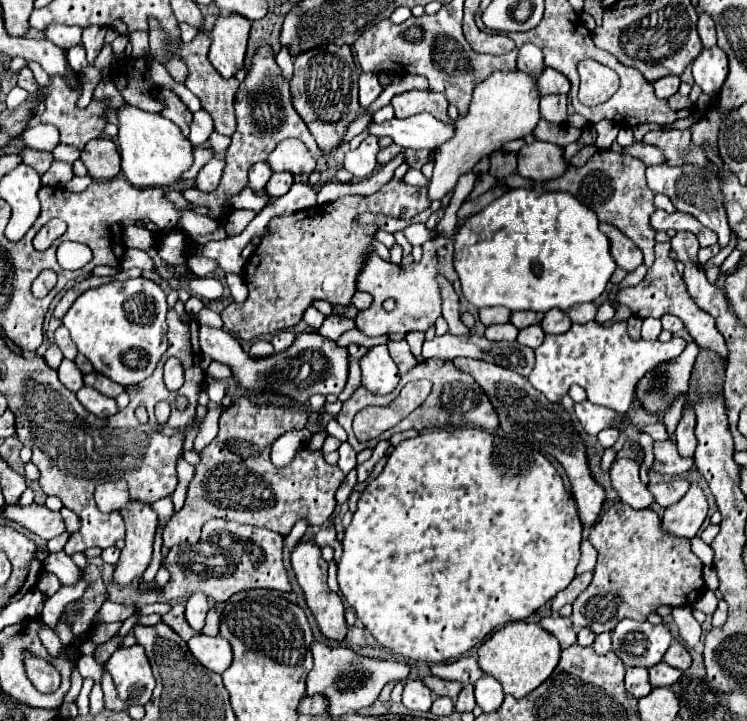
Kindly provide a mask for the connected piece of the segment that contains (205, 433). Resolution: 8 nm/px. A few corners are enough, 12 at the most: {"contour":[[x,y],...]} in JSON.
{"contour":[[208,406],[198,424],[194,450],[206,448],[218,434],[222,408]]}

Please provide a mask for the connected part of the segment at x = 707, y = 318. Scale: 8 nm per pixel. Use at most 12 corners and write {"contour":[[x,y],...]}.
{"contour":[[670,244],[618,302],[638,318],[678,316],[700,350],[728,360],[714,318],[690,298]]}

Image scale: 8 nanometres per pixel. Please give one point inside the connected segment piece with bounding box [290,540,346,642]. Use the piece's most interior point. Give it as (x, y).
(310, 568)

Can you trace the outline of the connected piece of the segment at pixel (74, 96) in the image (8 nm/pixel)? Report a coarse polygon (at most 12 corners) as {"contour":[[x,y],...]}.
{"contour":[[60,76],[40,122],[60,130],[60,142],[82,150],[106,124],[104,104],[76,108],[74,92]]}

